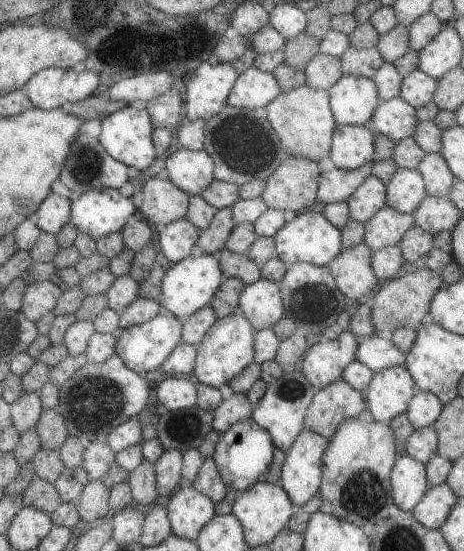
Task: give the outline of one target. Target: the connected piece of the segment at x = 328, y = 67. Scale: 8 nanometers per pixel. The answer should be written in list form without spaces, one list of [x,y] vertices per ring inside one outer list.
[[[317,54],[303,68],[305,85],[316,91],[330,89],[342,73],[339,59],[326,54]]]

